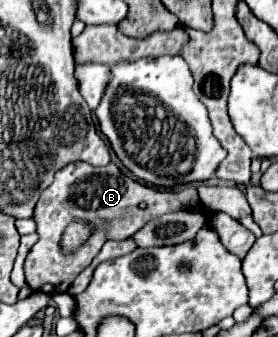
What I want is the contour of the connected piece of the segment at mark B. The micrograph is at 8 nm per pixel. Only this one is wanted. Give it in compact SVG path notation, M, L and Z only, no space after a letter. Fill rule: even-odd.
M82 161L68 163L54 175L52 185L46 187L44 197L40 197L40 201L34 207L32 219L36 221L38 241L30 249L24 263L26 283L30 285L30 289L44 293L56 293L62 285L64 291L68 291L78 273L84 271L100 253L106 239L124 241L130 235L134 235L146 221L170 211L188 209L194 203L198 203L198 193L194 187L186 187L182 191L166 191L142 185L126 177L114 163L108 163L106 167L92 167ZM140 201L146 201L148 207L140 209ZM80 219L88 219L92 225L100 225L100 233L96 231L92 237L88 237L88 241L80 249L76 249L76 253L64 253L60 249L60 237L64 235L64 229L70 225L70 221Z

